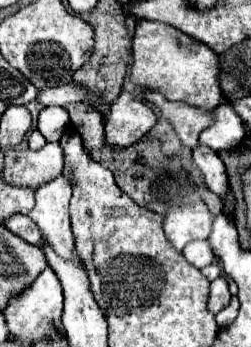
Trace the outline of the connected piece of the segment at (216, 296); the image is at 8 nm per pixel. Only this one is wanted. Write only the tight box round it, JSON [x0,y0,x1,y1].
[207,277,231,313]

